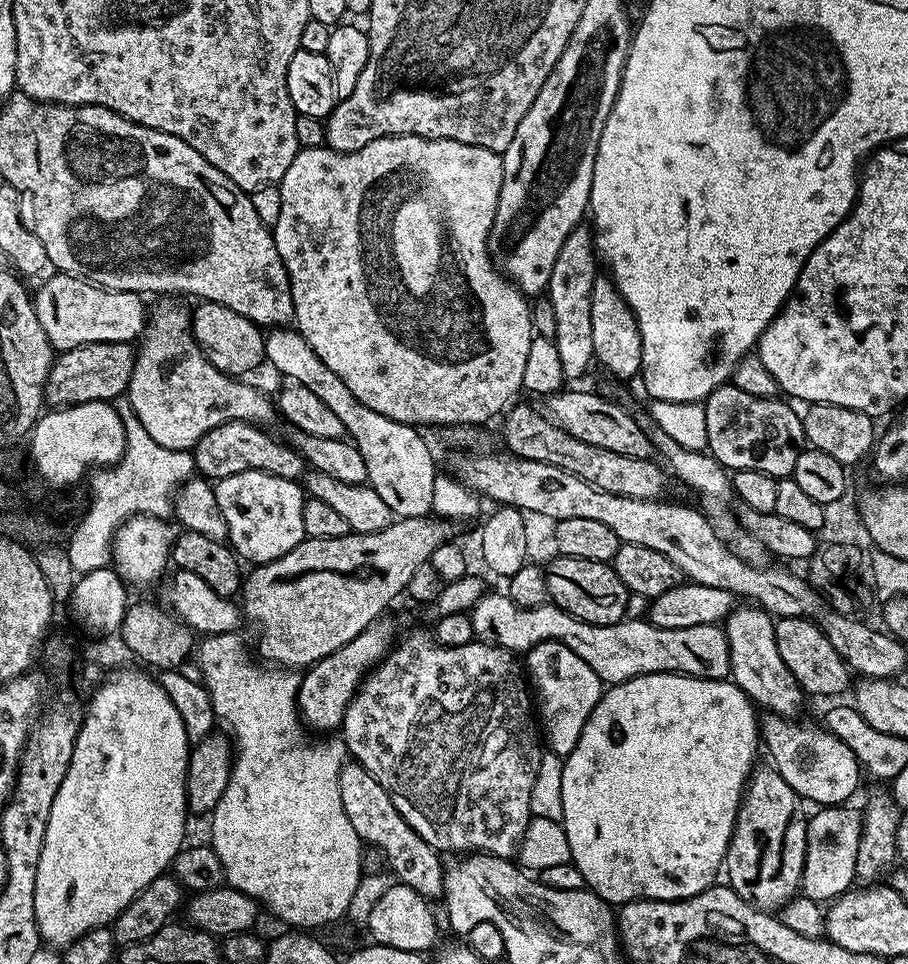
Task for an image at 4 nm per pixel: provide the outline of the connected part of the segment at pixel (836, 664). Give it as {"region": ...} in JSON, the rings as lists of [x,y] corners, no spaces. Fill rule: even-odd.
{"region":[[[781,616],[774,626],[774,638],[778,642],[778,654],[782,654],[782,662],[790,666],[790,674],[794,674],[794,678],[809,697],[843,697],[840,695],[848,688],[850,669],[838,654],[838,650],[830,646],[830,638],[826,638],[823,628],[815,619],[803,616]]]}

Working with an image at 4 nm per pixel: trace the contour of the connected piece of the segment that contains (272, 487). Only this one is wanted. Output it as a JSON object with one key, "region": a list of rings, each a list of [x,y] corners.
{"region":[[[243,472],[215,481],[214,487],[222,518],[226,518],[227,543],[241,561],[268,564],[306,539],[302,526],[306,492],[297,481],[265,472]]]}

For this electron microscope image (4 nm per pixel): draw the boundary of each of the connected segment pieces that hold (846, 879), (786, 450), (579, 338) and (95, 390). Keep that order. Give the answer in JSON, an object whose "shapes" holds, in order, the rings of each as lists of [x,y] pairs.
{"shapes":[[[[829,805],[817,809],[813,817],[807,819],[806,862],[803,863],[803,880],[800,883],[801,893],[816,903],[822,904],[838,896],[843,896],[855,883],[858,842],[861,840],[863,813],[849,805]]],[[[731,382],[723,384],[703,401],[706,410],[707,451],[728,470],[762,470],[777,478],[791,477],[794,462],[798,462],[798,454],[806,447],[804,422],[801,413],[791,408],[791,403],[788,405],[783,402],[788,403],[780,398],[758,398],[754,394],[746,394],[746,390],[738,390]]],[[[577,226],[562,242],[562,250],[558,250],[558,262],[554,262],[554,270],[550,270],[550,282],[546,289],[546,300],[553,307],[555,319],[555,331],[552,340],[558,350],[558,358],[562,366],[562,374],[565,381],[576,380],[588,367],[594,364],[594,337],[591,336],[593,330],[590,323],[590,302],[592,301],[592,291],[594,282],[598,275],[598,257],[594,247],[594,233],[591,227]]],[[[94,342],[61,352],[53,359],[48,375],[48,385],[44,388],[47,403],[52,406],[79,406],[90,402],[115,402],[128,391],[138,355],[137,349],[129,342]]]]}

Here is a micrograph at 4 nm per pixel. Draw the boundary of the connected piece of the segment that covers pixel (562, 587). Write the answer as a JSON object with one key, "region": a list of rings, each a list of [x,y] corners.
{"region":[[[559,554],[546,564],[544,585],[548,591],[548,600],[569,612],[582,622],[590,622],[598,626],[610,626],[625,619],[630,601],[628,587],[618,578],[611,563],[590,562],[586,558],[570,558]]]}

